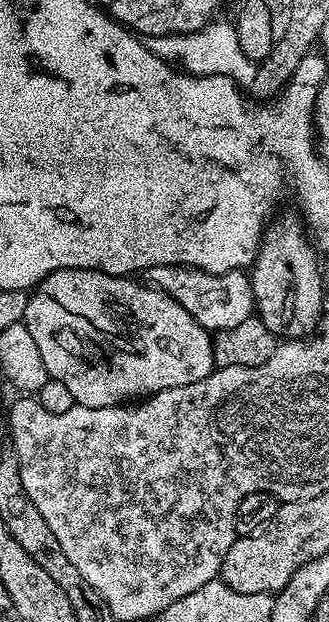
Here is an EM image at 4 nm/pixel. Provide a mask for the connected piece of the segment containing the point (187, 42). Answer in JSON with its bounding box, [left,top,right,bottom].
[146,21,256,88]

